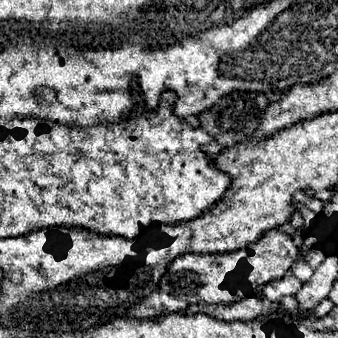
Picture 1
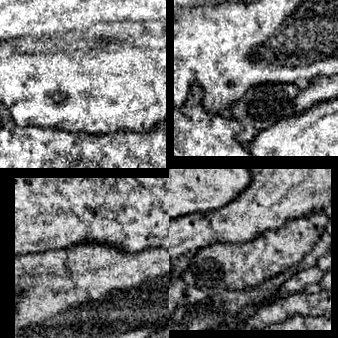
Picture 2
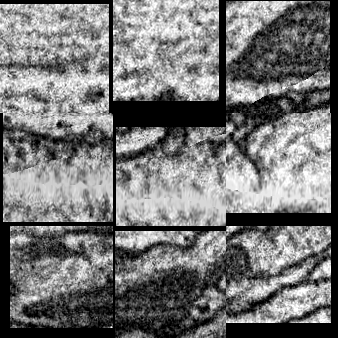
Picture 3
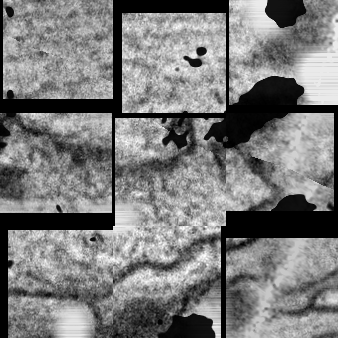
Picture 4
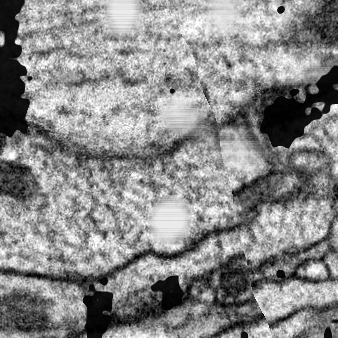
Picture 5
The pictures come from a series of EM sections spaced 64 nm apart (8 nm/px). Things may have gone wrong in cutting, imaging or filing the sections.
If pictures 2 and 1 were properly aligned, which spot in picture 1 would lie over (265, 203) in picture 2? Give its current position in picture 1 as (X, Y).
(249, 214)

